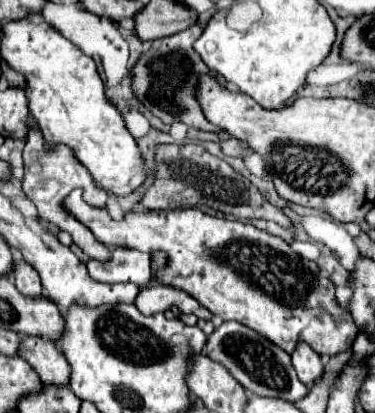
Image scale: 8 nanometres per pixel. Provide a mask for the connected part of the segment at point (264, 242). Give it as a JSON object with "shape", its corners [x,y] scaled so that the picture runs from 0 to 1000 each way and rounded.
{"shape":[[[197,458],[187,477],[176,477],[176,506],[229,545],[251,574],[277,588],[283,598],[352,598],[384,613],[400,608],[443,608],[448,642],[443,651],[421,656],[421,680],[432,690],[459,690],[507,709],[523,729],[533,729],[565,763],[587,768],[592,777],[624,772],[709,821],[731,835],[752,840],[763,855],[784,855],[800,826],[821,831],[848,860],[901,860],[939,845],[944,811],[955,811],[955,792],[944,787],[933,753],[901,743],[907,753],[885,753],[880,743],[896,729],[891,719],[891,685],[864,671],[837,632],[811,632],[800,617],[779,608],[768,588],[752,579],[715,569],[683,554],[667,540],[613,535],[613,530],[576,530],[533,506],[464,506],[464,511],[341,511],[320,535],[299,530],[288,506],[251,506],[219,487],[219,458]]]}

